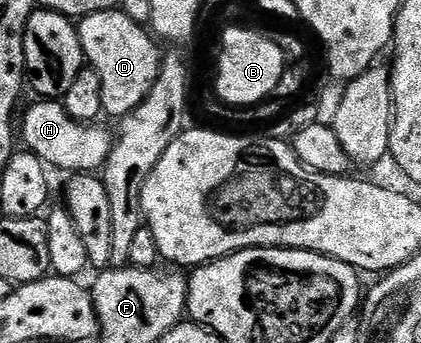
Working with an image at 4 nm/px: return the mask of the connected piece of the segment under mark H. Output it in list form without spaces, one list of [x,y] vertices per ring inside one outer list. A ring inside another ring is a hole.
[[[41,98],[36,102],[38,104],[31,105],[25,117],[19,120],[19,136],[25,139],[24,147],[28,151],[34,152],[42,164],[50,169],[58,168],[64,174],[93,174],[104,169],[113,149],[115,136],[112,131],[100,128],[102,125],[97,122],[84,124],[71,118],[61,100]]]

